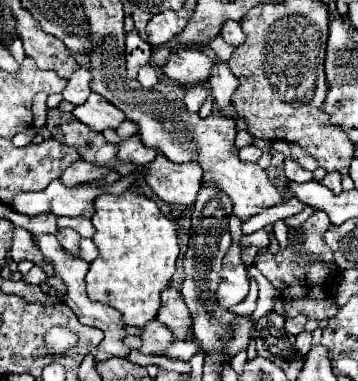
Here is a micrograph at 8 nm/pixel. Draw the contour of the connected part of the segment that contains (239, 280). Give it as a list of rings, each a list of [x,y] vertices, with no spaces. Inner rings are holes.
[[[231,217],[231,237],[233,243],[229,251],[223,257],[223,269],[221,269],[221,285],[217,289],[217,303],[225,309],[241,303],[247,293],[249,293],[249,281],[247,281],[247,269],[241,263],[241,249],[239,249],[239,239],[243,237],[241,233],[241,221]]]

